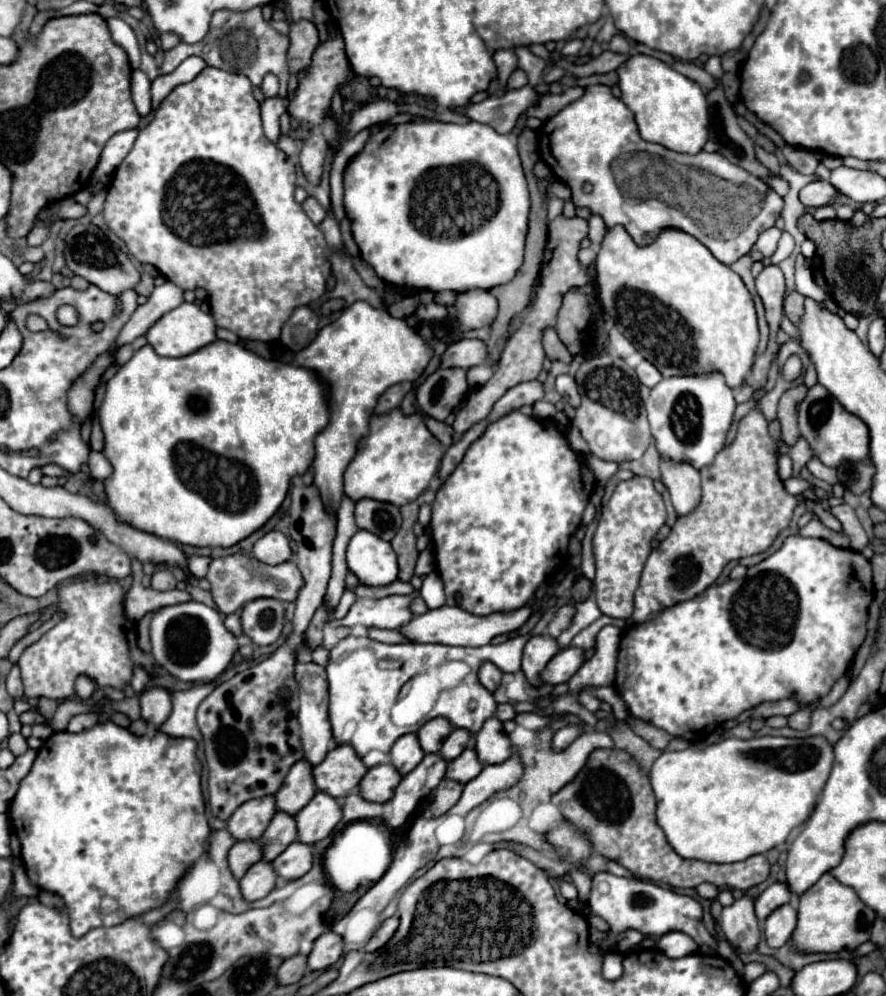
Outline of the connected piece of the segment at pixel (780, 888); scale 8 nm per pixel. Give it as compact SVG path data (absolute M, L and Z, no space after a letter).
M773 884L769 886L755 902L755 916L759 922L763 922L773 910L777 910L779 906L787 904L791 900L791 892L787 888L787 884Z

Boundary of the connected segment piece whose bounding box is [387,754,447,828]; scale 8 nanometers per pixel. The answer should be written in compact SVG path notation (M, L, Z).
M425 754L423 762L413 772L403 776L401 784L395 788L395 796L391 798L393 814L387 818L387 826L403 826L409 814L415 810L417 802L431 794L431 790L443 780L445 772L447 760L441 754Z

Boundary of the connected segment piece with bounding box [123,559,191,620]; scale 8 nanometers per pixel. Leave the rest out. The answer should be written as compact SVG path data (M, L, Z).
M136 559L131 563L133 583L131 588L124 596L125 615L130 620L141 620L147 612L151 610L159 610L163 606L171 606L171 604L181 604L181 602L189 602L191 596L183 590L167 590L167 592L159 592L153 588L144 587L142 578L144 576L142 563Z

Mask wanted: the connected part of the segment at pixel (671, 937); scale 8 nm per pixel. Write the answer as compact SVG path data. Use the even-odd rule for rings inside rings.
M667 932L657 942L657 948L667 958L683 958L683 956L695 954L699 950L697 944L695 944L695 940L691 940L691 936L687 936L685 932Z

